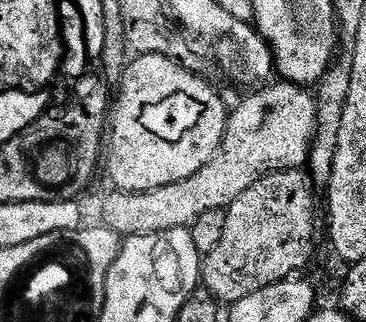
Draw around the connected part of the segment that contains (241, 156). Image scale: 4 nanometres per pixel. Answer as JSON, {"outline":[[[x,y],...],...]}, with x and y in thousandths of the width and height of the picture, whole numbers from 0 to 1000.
{"outline":[[[768,248],[760,258],[760,267],[735,261],[721,273],[694,276],[702,283],[661,329],[634,332],[593,481],[566,509],[555,509],[555,522],[544,522],[533,547],[511,547],[511,559],[489,559],[489,571],[456,571],[445,584],[402,596],[311,587],[309,602],[292,606],[276,640],[273,686],[298,714],[331,730],[333,742],[525,708],[544,671],[615,652],[642,621],[653,621],[653,609],[664,609],[664,596],[675,596],[686,571],[719,559],[730,543],[760,540],[765,528],[825,525],[844,500],[844,475],[863,422],[866,307],[842,276],[803,267],[795,255]]]}

